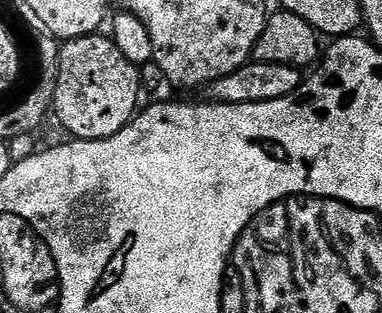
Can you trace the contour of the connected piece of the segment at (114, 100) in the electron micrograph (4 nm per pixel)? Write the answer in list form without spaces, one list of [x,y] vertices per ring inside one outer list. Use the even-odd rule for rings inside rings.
[[[98,33],[96,35],[84,35],[78,39],[70,39],[61,47],[61,60],[59,61],[59,73],[57,74],[57,88],[53,94],[53,107],[55,115],[57,111],[57,119],[70,131],[73,139],[106,139],[107,137],[115,137],[126,125],[133,121],[134,115],[138,114],[139,106],[137,102],[141,99],[141,74],[134,63],[127,61],[127,57],[123,57],[123,52],[119,50],[119,45],[115,45],[112,38],[108,34]]]

